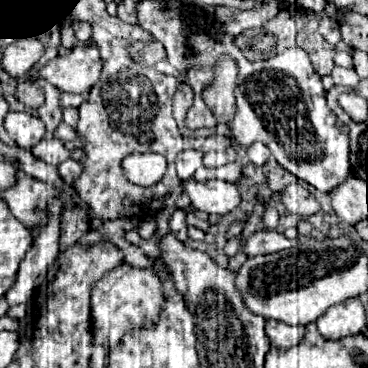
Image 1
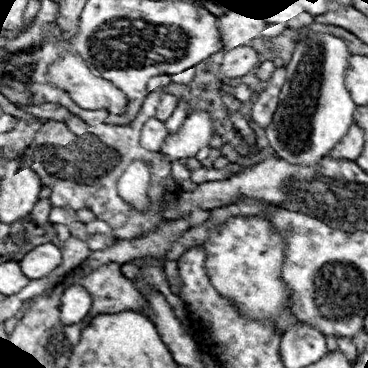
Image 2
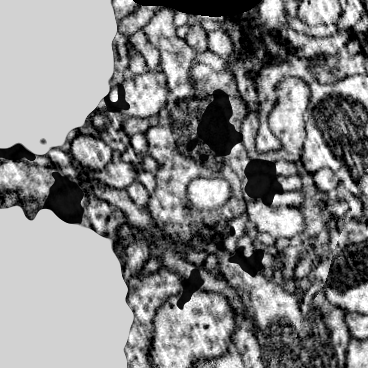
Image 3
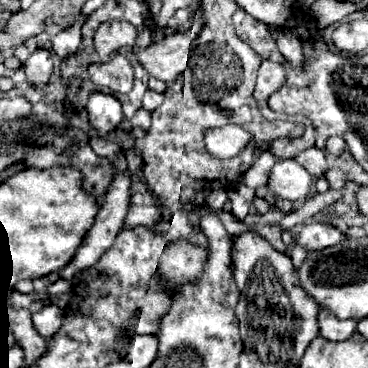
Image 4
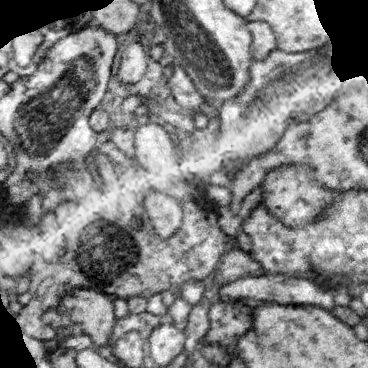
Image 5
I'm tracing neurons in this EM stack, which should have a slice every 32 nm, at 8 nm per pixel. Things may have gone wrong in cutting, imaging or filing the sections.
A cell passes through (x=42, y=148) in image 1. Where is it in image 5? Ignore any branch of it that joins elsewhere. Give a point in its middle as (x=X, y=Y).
(x=179, y=310)

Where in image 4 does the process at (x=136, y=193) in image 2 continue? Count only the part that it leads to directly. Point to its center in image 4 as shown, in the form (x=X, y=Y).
(x=226, y=142)

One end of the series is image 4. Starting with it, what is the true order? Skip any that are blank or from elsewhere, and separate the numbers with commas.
4, 5, 1, 3, 2

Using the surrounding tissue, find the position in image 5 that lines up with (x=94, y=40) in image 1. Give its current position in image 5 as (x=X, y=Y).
(x=58, y=306)

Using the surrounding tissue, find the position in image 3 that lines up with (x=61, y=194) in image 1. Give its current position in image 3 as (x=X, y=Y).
(x=128, y=219)

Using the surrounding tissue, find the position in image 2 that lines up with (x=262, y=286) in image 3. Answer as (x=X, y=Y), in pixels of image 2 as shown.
(x=244, y=179)

